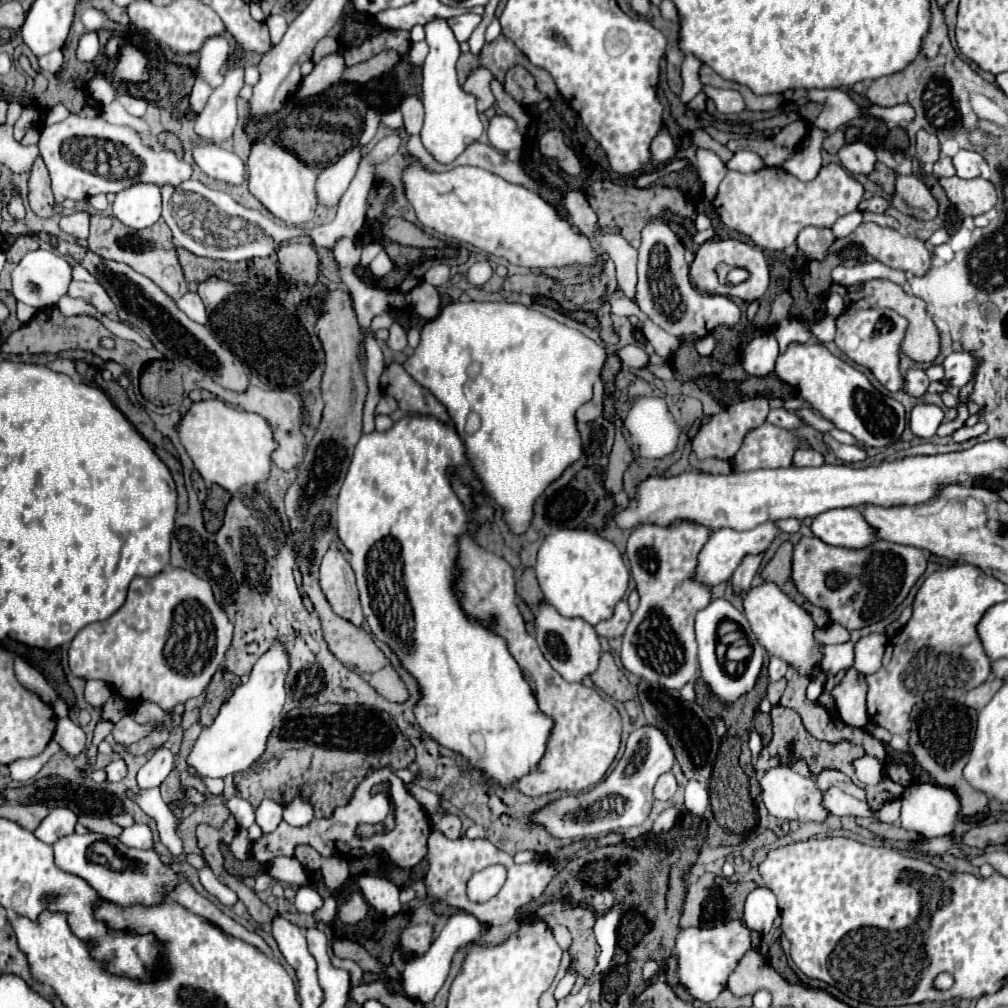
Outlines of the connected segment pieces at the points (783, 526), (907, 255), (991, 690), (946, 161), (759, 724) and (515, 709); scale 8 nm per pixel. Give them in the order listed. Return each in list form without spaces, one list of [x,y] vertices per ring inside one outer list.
[[[794,518],[781,519],[775,521],[780,532],[797,533],[800,530],[801,523]]]
[[[861,223],[861,225],[859,225],[851,235],[847,235],[845,239],[837,239],[837,241],[833,243],[831,251],[839,251],[839,249],[843,249],[843,247],[849,245],[849,243],[857,243],[857,245],[865,247],[865,251],[867,251],[871,257],[875,257],[877,261],[881,261],[881,263],[885,263],[885,265],[889,265],[889,267],[901,269],[901,271],[911,271],[913,275],[925,275],[925,273],[929,271],[931,259],[933,259],[929,247],[927,247],[923,241],[919,241],[917,237],[905,237],[905,235],[901,235],[899,231],[895,231],[895,229],[891,229],[891,227],[879,227],[877,223]]]
[[[987,679],[983,685],[971,689],[965,697],[965,705],[971,707],[971,709],[983,709],[985,703],[991,699],[991,695],[995,695],[995,691],[1003,685],[1001,679]]]
[[[941,157],[941,159],[933,165],[933,173],[935,173],[937,177],[953,177],[953,175],[955,175],[955,167],[953,167],[953,163],[951,163],[949,157]]]
[[[755,713],[755,719],[753,719],[753,725],[755,725],[755,731],[761,735],[763,739],[763,745],[767,745],[771,741],[771,717],[765,715],[765,713]]]
[[[405,415],[399,421],[395,421],[395,425],[391,429],[387,429],[387,431],[363,433],[361,439],[359,439],[359,443],[357,443],[357,447],[355,447],[349,473],[347,473],[347,477],[343,481],[343,487],[339,491],[339,497],[337,497],[335,527],[337,527],[339,539],[343,541],[343,545],[351,553],[351,567],[353,567],[355,577],[357,577],[357,587],[359,587],[359,595],[361,595],[361,607],[363,607],[363,615],[365,615],[365,619],[367,619],[367,623],[371,627],[371,633],[377,639],[385,641],[397,653],[397,657],[403,661],[405,669],[409,673],[413,673],[413,677],[419,681],[423,699],[415,707],[415,717],[417,717],[421,729],[429,737],[433,737],[439,745],[449,747],[451,751],[465,755],[473,767],[485,769],[489,773],[489,779],[493,783],[501,783],[503,787],[513,787],[513,783],[519,777],[523,777],[525,773],[529,773],[531,769],[535,769],[539,765],[539,761],[541,761],[541,757],[545,753],[545,747],[547,747],[549,733],[553,729],[553,721],[539,711],[535,695],[533,695],[529,683],[525,681],[525,677],[523,677],[517,661],[511,657],[505,639],[499,637],[499,635],[495,635],[491,629],[483,627],[479,621],[467,617],[465,611],[459,605],[459,599],[453,593],[453,581],[457,579],[457,541],[455,541],[455,537],[461,535],[461,533],[465,533],[467,529],[471,529],[473,523],[493,519],[493,509],[479,497],[477,499],[477,509],[473,511],[473,515],[469,515],[463,509],[459,497],[455,495],[455,491],[451,487],[451,481],[447,477],[447,469],[449,467],[457,467],[459,473],[461,473],[461,477],[463,477],[463,481],[469,483],[469,485],[473,485],[473,489],[479,489],[479,485],[471,479],[469,467],[465,467],[465,447],[463,447],[463,441],[459,439],[455,427],[451,423],[443,423],[443,421],[435,419],[431,415]]]

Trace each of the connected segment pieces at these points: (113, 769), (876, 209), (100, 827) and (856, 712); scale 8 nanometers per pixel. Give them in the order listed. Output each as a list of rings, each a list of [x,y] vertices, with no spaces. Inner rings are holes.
[[[117,759],[111,765],[107,765],[105,771],[107,771],[107,781],[111,781],[111,783],[121,781],[127,775],[127,763],[123,759]]]
[[[871,197],[871,199],[865,199],[865,201],[861,201],[859,203],[859,207],[857,207],[857,211],[861,211],[861,213],[885,213],[885,209],[889,207],[889,201],[885,201],[883,197]]]
[[[89,815],[79,817],[79,823],[89,829],[91,833],[101,833],[101,835],[111,835],[111,837],[119,837],[121,835],[121,827],[115,825],[111,819],[95,819]]]
[[[847,669],[841,683],[833,687],[831,691],[831,697],[845,725],[859,729],[869,721],[867,707],[865,707],[865,695],[867,695],[865,675],[859,673],[857,669]]]

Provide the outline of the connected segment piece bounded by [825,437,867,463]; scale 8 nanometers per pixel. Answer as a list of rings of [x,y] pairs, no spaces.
[[[825,437],[825,443],[831,447],[835,457],[839,457],[845,463],[859,463],[859,461],[863,461],[867,457],[865,449],[859,447],[859,445],[843,445],[843,443],[835,441],[833,437]]]

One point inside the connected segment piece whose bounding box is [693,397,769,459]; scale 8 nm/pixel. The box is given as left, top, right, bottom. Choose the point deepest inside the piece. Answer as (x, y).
(721, 437)

